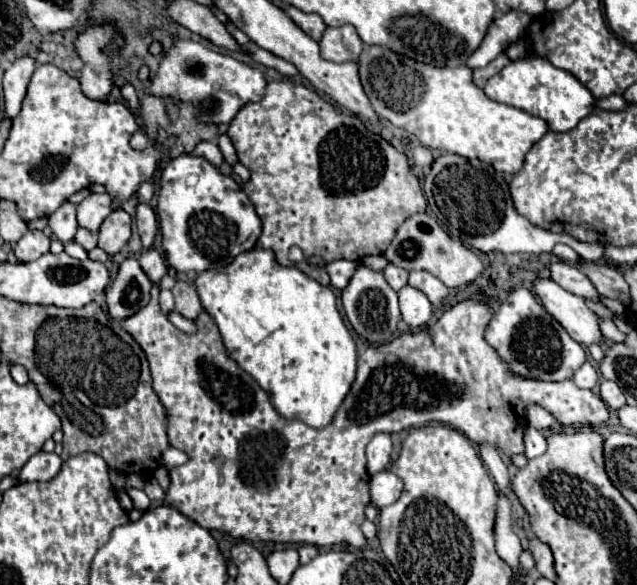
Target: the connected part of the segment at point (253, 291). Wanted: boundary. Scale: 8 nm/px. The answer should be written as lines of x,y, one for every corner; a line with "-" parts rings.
262,248
242,252
226,268
206,270
198,274
196,288
204,310
220,328
228,354
260,384
262,390
268,392
272,406
284,418
302,420
304,424
318,430
326,428
348,396
356,378
358,364
356,342
344,326
334,292
328,286
322,286
320,282
308,278
298,268
276,264
272,252

